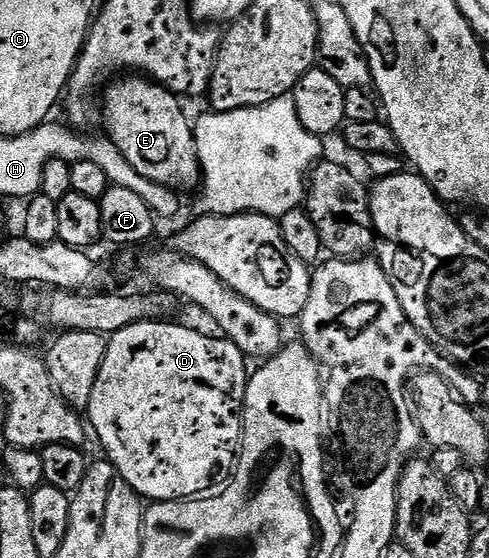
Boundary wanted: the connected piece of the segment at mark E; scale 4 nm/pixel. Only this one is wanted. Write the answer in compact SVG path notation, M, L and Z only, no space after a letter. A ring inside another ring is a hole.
M125 75L117 80L104 90L104 93L106 92L104 132L109 140L115 143L115 147L119 147L119 151L123 151L123 159L127 159L127 163L131 163L131 167L135 167L139 175L147 175L147 179L155 183L176 187L181 191L193 188L196 190L201 184L201 164L197 158L193 125L185 118L185 109L181 106L182 98L144 75Z

